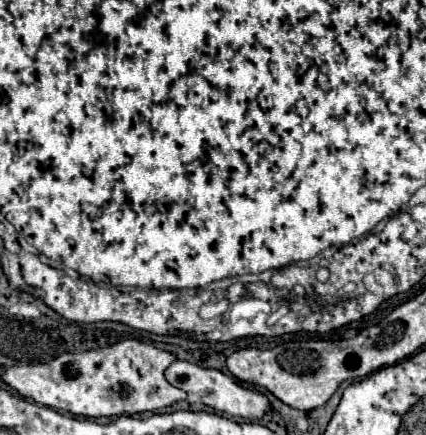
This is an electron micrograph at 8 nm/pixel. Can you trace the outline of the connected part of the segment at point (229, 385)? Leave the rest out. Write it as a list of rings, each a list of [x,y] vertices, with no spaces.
[[[173,361],[167,369],[165,369],[165,379],[177,387],[177,389],[183,389],[185,393],[195,393],[203,399],[205,405],[213,407],[215,411],[225,411],[229,415],[237,415],[237,417],[245,417],[245,419],[257,419],[257,417],[263,417],[263,413],[271,411],[271,405],[269,405],[269,399],[253,389],[247,389],[243,387],[241,383],[233,381],[231,377],[223,375],[221,371],[217,369],[203,369],[195,363],[189,363],[189,361]]]

